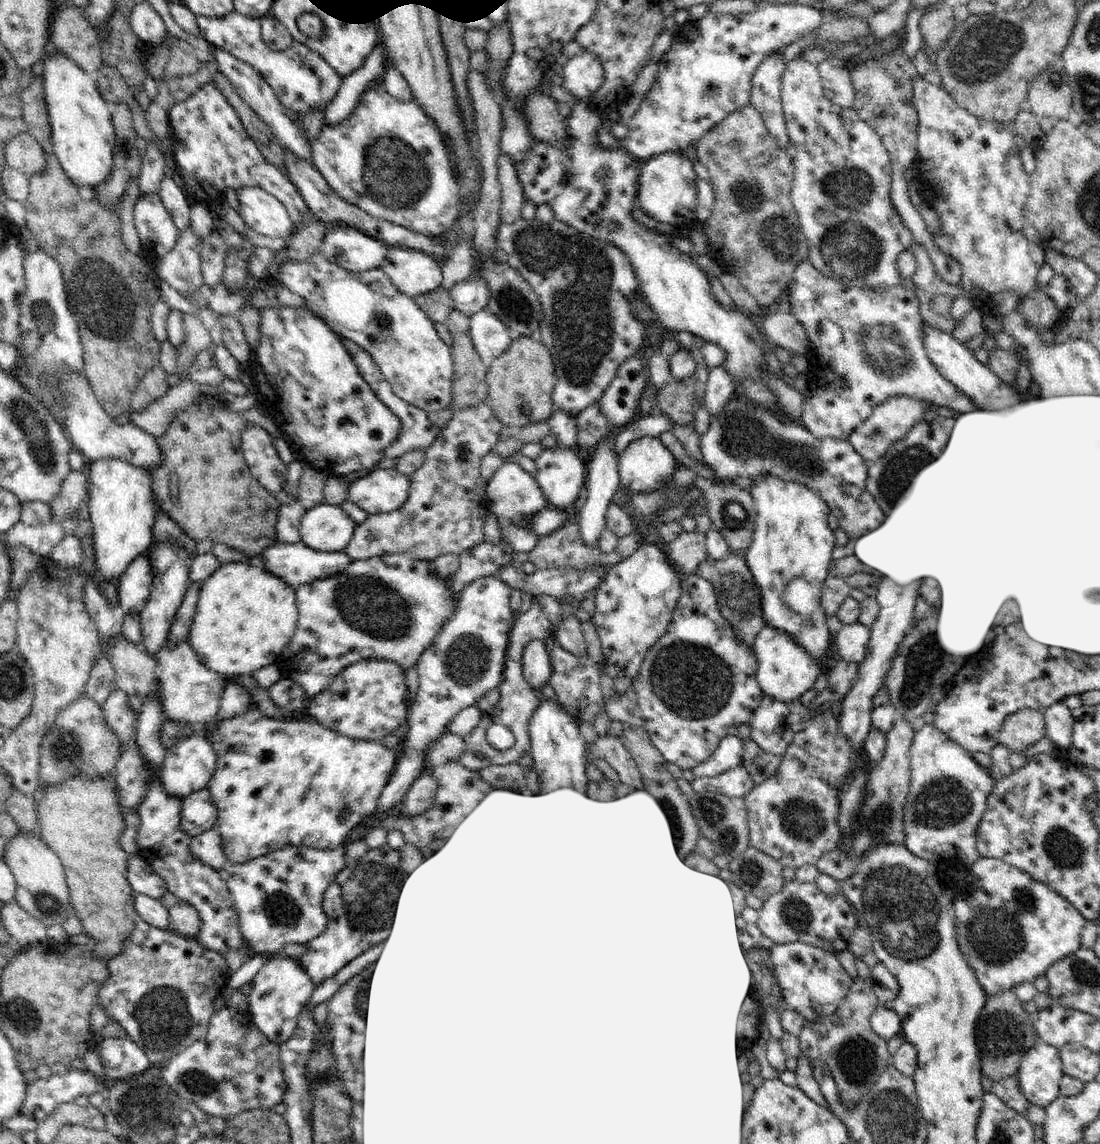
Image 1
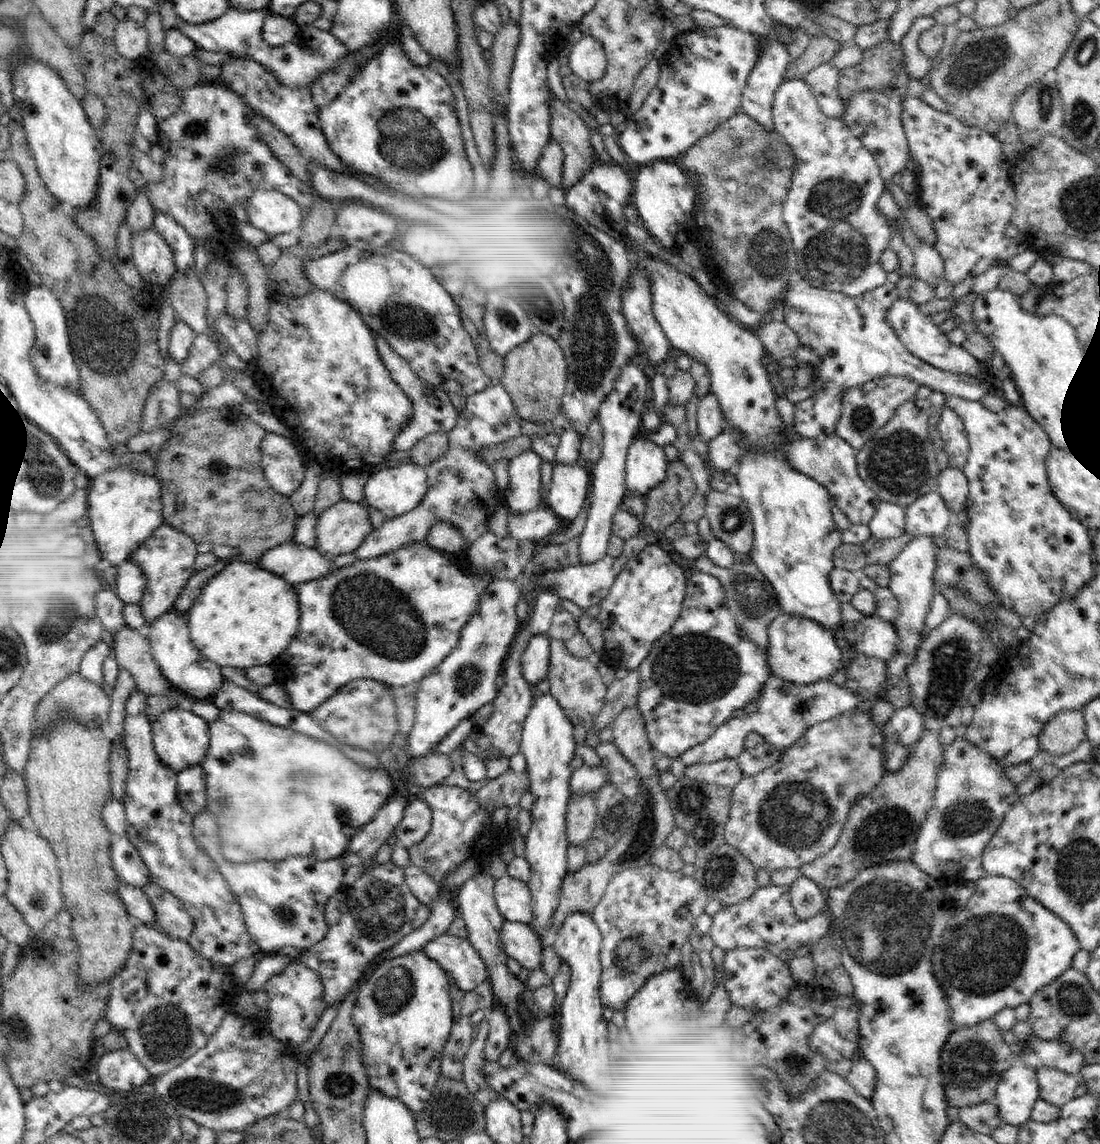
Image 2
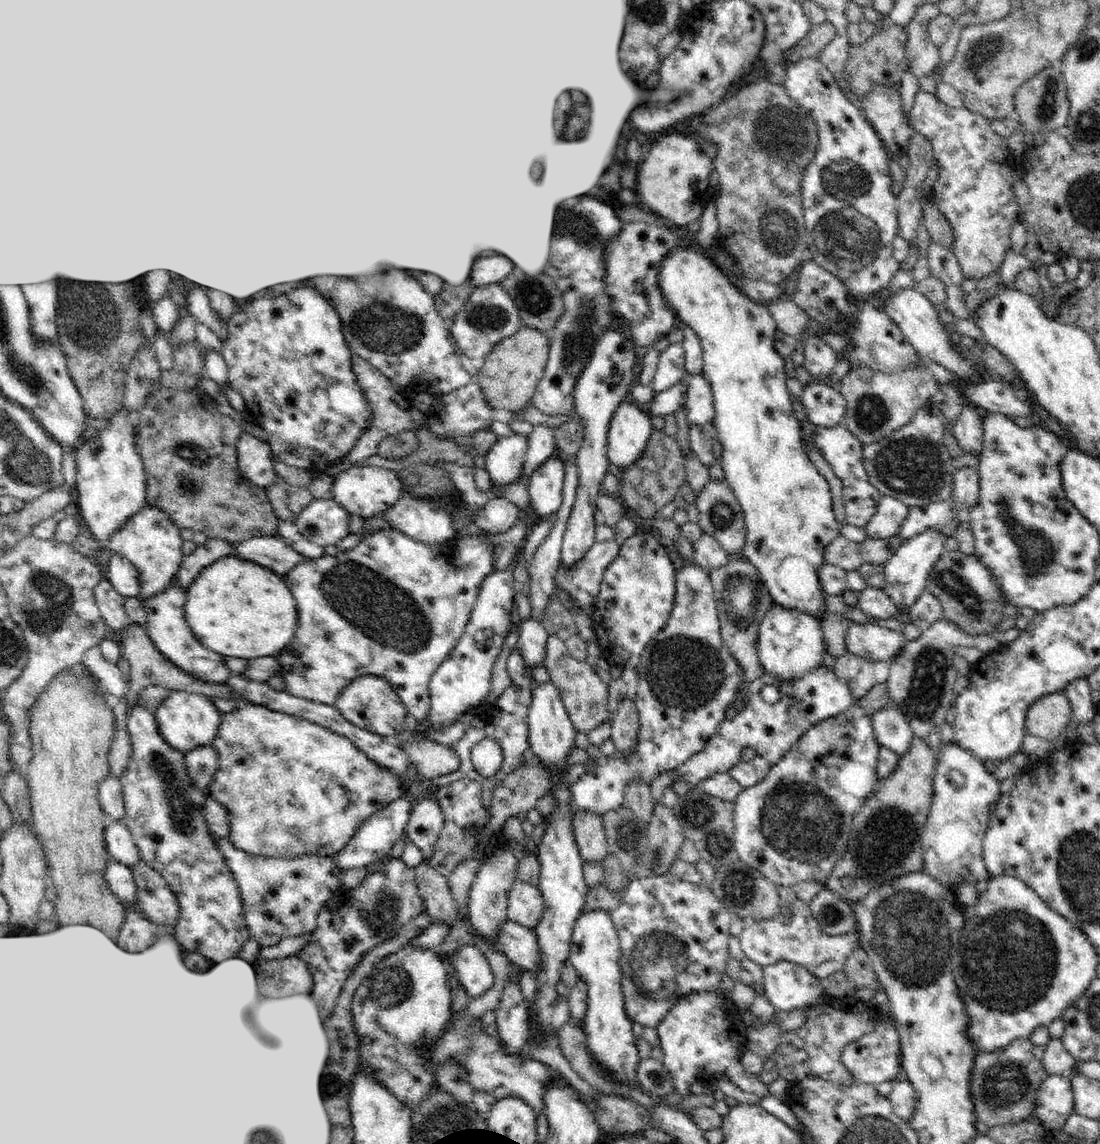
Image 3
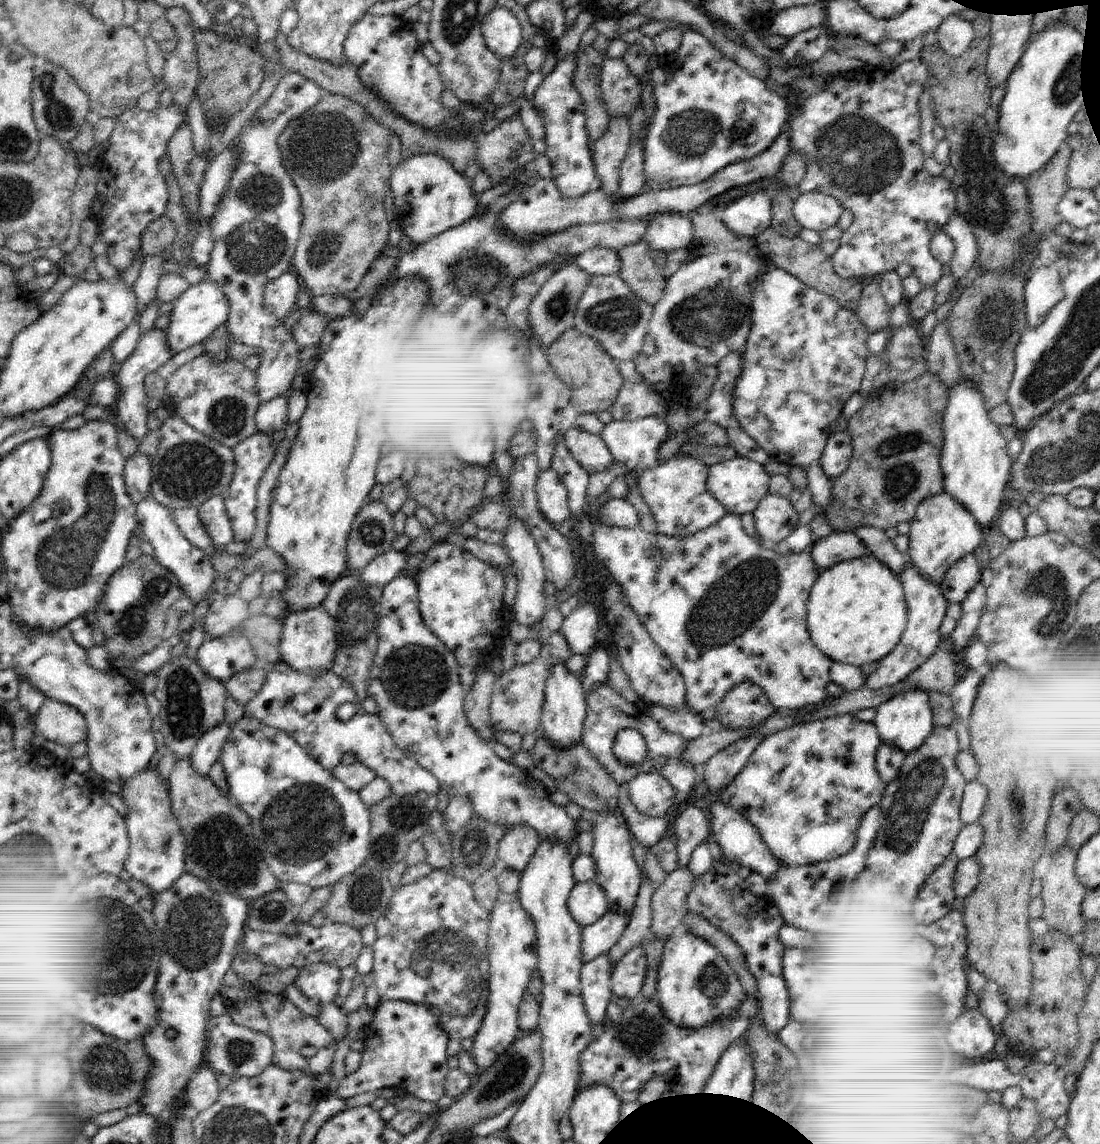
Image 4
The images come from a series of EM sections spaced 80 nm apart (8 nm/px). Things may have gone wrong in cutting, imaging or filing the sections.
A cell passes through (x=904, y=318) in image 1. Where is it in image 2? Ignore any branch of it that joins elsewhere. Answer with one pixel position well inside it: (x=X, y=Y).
(x=856, y=347)

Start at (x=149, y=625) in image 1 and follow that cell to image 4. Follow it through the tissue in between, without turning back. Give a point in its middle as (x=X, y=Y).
(x=940, y=531)

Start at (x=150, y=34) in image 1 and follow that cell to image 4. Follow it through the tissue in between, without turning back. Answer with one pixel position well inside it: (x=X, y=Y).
(x=954, y=36)

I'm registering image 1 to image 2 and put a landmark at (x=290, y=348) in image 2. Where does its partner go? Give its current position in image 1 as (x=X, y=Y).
(x=274, y=348)

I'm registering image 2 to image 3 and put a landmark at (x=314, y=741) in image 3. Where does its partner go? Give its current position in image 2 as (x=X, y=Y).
(x=300, y=751)

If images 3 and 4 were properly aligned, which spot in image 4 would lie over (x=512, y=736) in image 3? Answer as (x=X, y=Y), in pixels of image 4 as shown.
(x=602, y=734)

